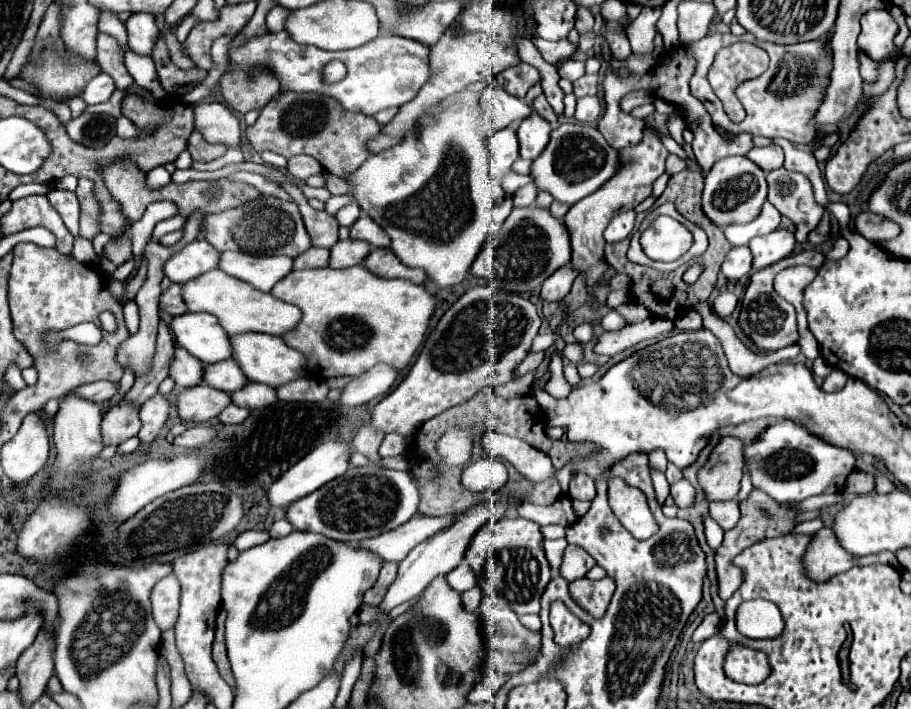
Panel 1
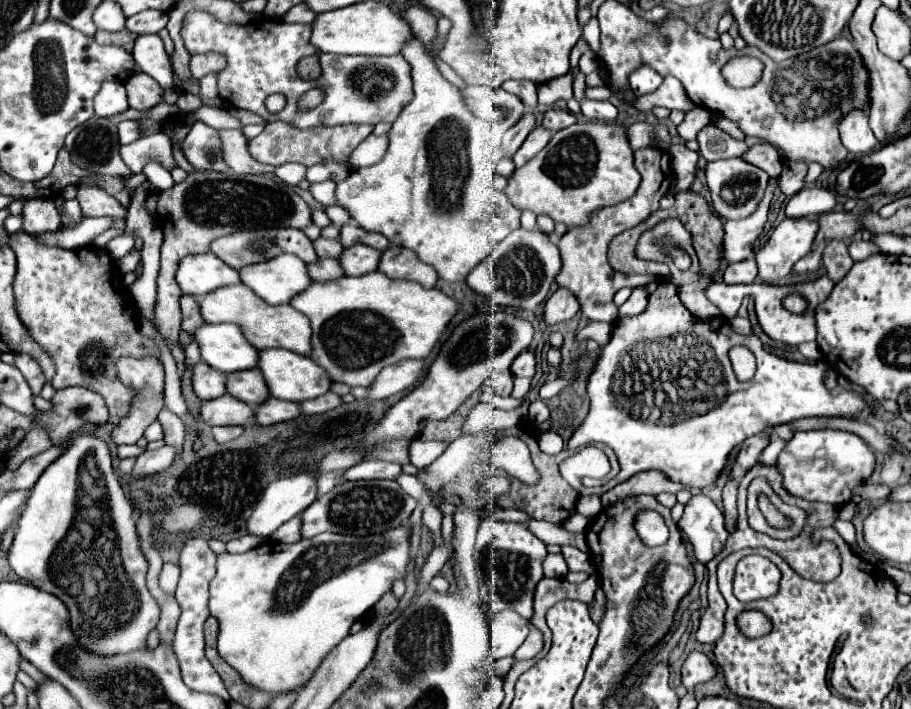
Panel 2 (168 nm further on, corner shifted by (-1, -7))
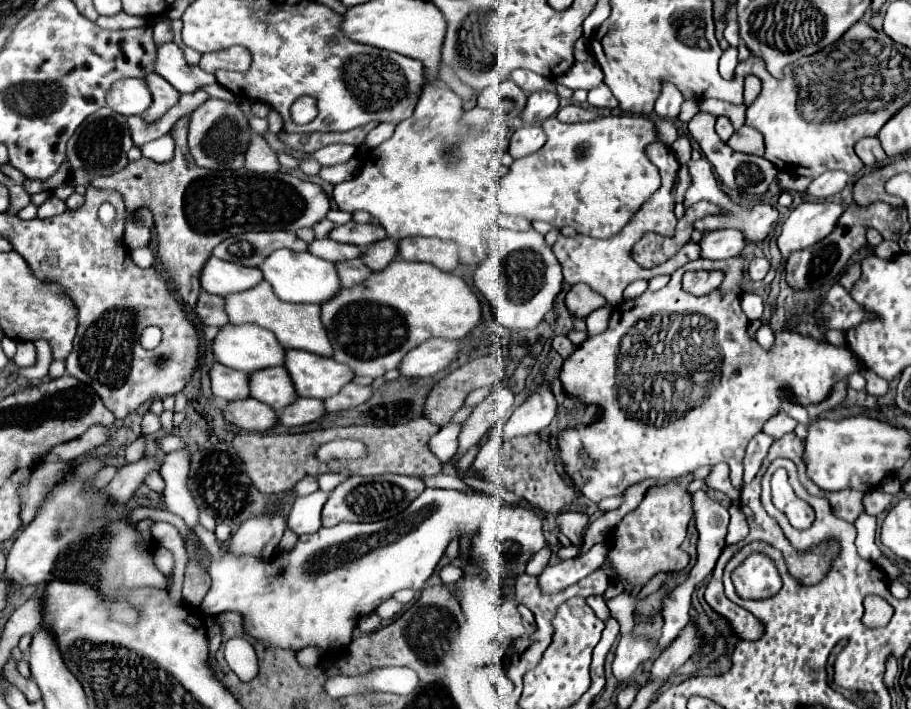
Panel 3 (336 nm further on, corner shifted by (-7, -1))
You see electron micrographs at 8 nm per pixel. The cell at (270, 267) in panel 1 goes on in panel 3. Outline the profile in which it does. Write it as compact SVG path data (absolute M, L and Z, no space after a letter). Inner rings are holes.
M278 249L270 257L266 257L258 269L262 271L264 279L272 285L272 291L276 291L276 297L288 303L324 303L332 295L336 295L336 291L340 291L334 263L324 261L312 253Z

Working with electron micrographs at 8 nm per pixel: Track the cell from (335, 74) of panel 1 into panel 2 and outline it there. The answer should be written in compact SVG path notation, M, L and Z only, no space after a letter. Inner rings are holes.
M313 88L301 97L298 102L298 109L300 111L313 109L323 101L324 97L324 91L318 88Z

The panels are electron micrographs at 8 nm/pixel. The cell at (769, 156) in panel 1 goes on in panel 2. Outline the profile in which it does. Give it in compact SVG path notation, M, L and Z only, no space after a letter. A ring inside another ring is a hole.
M752 145L744 155L742 159L746 159L748 163L764 169L768 175L780 175L782 171L782 161L778 157L778 153L770 147L770 145Z

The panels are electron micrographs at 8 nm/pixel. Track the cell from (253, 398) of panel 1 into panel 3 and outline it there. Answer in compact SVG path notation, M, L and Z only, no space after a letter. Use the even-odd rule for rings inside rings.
M298 397L294 403L284 407L278 415L278 421L286 427L296 427L296 425L306 425L324 415L324 405L320 399L304 399Z

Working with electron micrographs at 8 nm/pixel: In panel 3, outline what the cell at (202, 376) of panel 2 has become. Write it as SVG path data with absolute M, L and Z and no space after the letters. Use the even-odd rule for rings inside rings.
M222 363L212 365L210 383L212 383L214 397L220 401L234 401L234 399L244 399L250 395L248 375L242 371L224 367Z

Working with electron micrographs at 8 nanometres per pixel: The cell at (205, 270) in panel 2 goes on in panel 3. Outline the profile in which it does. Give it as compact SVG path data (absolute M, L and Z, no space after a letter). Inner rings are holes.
M214 255L206 261L200 273L200 285L204 291L214 295L228 295L236 291L246 291L262 281L260 269L242 267L238 263L230 263L224 259L216 259Z

